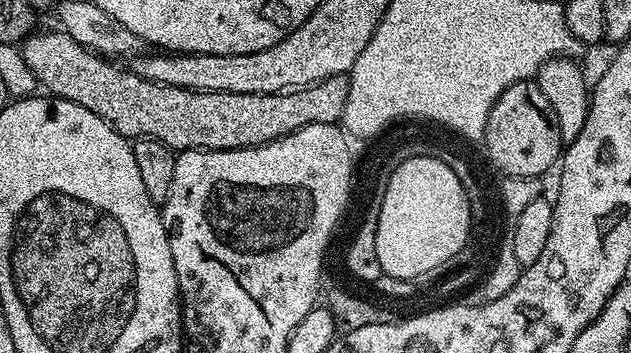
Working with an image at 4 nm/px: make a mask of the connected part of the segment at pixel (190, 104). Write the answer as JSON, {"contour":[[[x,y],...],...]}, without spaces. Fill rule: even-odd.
{"contour":[[[35,31],[26,37],[20,45],[22,60],[30,67],[30,72],[43,84],[49,95],[92,110],[96,118],[104,118],[108,126],[127,138],[145,138],[159,140],[164,146],[175,150],[205,150],[223,152],[233,148],[252,148],[279,140],[281,136],[290,136],[298,128],[309,124],[338,124],[348,102],[350,77],[343,74],[324,78],[319,84],[310,84],[307,88],[269,92],[268,94],[228,94],[227,92],[193,92],[176,86],[164,86],[140,78],[129,67],[117,68],[117,63],[103,58],[89,48],[80,46],[68,33]]]}

